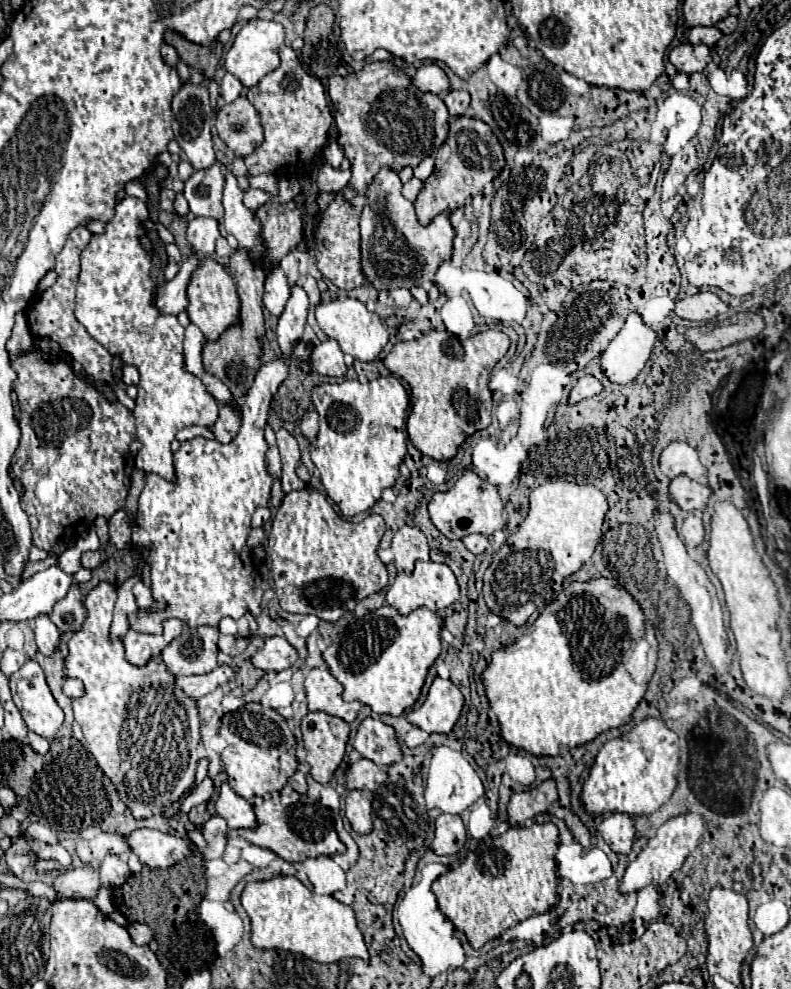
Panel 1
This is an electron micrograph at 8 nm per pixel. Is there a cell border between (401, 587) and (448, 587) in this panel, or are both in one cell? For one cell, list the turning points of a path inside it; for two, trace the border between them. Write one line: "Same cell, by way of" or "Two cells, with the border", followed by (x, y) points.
Same cell, by way of (402, 580), (447, 588)

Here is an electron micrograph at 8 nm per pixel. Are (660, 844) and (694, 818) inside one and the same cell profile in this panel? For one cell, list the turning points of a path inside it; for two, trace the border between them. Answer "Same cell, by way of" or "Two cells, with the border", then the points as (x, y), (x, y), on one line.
Same cell, by way of (662, 831), (685, 829)

